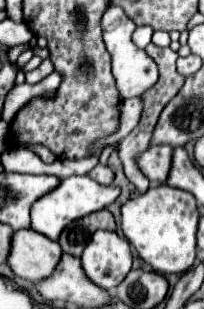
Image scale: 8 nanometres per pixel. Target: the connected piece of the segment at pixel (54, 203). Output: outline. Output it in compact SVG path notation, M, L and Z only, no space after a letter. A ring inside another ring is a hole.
M70 176L66 180L62 180L56 190L50 190L48 194L44 194L42 198L38 198L34 204L32 204L32 220L30 220L30 228L52 238L52 240L58 240L60 232L74 220L86 216L86 214L92 214L96 210L102 210L106 208L108 204L112 204L120 194L120 188L116 186L102 186L98 182L94 182L90 176Z

